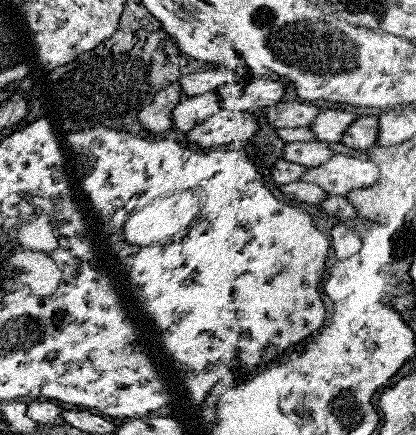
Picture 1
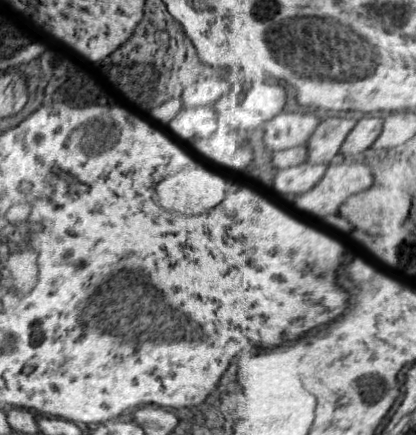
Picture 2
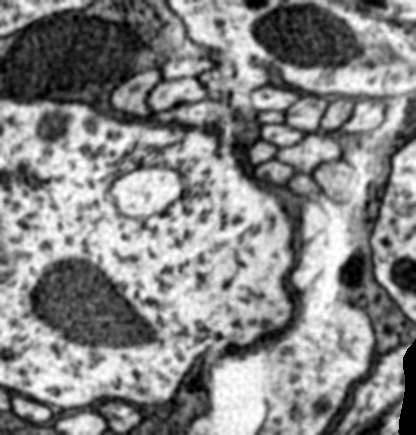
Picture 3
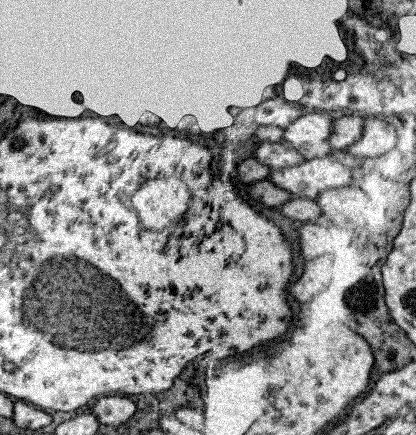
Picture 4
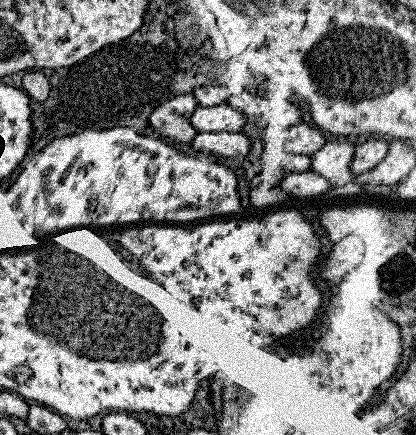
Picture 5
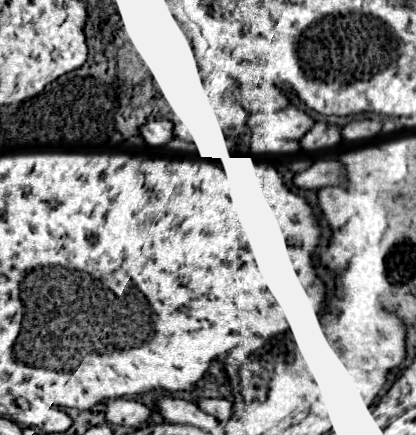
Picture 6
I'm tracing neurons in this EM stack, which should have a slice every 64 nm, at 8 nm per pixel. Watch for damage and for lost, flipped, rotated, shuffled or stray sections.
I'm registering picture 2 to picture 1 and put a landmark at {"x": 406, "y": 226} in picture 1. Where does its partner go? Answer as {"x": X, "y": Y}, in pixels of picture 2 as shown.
{"x": 411, "y": 233}

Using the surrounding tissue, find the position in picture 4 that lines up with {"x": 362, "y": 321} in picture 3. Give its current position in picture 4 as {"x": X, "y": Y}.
{"x": 369, "y": 342}

